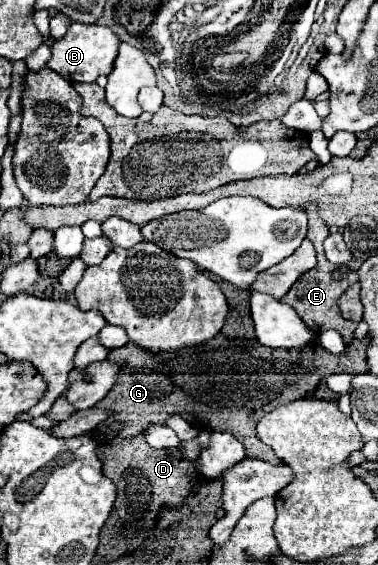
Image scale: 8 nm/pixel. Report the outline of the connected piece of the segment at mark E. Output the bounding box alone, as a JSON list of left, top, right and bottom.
[281,205,361,345]

